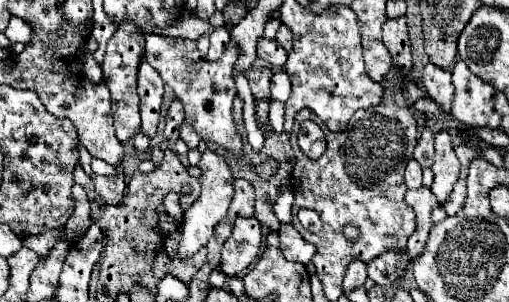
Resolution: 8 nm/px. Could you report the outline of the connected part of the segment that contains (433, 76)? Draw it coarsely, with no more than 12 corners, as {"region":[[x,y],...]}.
{"region":[[428,63],[422,85],[436,105],[450,113],[454,85],[450,71]]}

